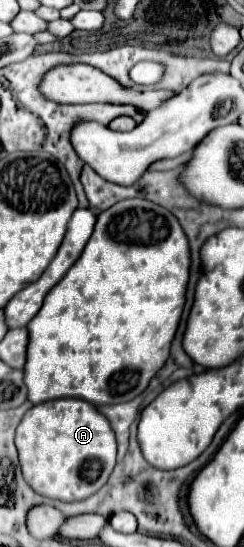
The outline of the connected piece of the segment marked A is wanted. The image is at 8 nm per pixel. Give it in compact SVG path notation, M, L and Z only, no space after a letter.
M61 398L33 406L17 426L19 462L29 486L53 500L75 502L93 496L115 466L115 432L105 416L89 402Z

